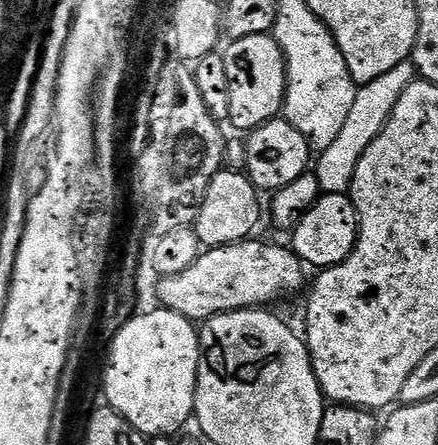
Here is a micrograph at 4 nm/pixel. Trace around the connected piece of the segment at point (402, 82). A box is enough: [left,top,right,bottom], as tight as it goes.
[313,65,417,195]

